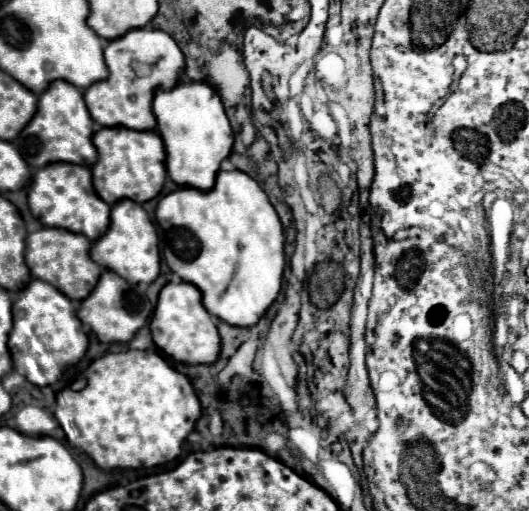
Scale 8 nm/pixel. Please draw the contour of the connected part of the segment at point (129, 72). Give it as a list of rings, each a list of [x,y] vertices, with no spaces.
[[[152,27],[132,29],[126,35],[112,39],[104,47],[104,59],[108,65],[108,79],[92,83],[84,89],[84,101],[92,119],[102,127],[128,127],[136,131],[148,131],[156,127],[152,113],[152,97],[158,87],[170,89],[178,83],[180,71],[184,69],[184,55],[176,41]]]

